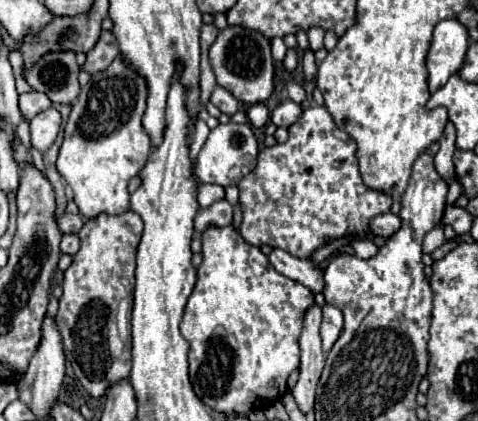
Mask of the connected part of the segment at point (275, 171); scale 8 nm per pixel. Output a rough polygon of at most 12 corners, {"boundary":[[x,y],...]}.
{"boundary":[[325,107],[237,183],[241,237],[309,257],[391,197]]}

